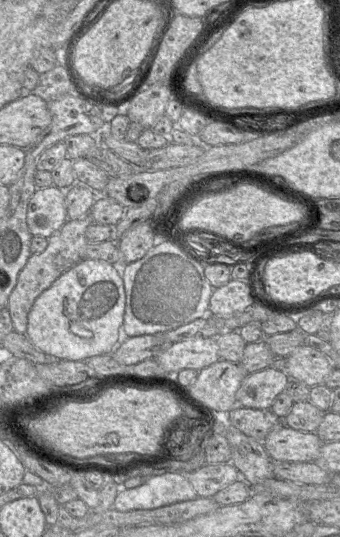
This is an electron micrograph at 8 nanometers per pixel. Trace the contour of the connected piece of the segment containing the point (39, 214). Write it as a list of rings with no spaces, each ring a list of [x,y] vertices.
[[[53,184],[37,188],[27,207],[27,225],[31,234],[49,238],[66,221],[65,190]]]

